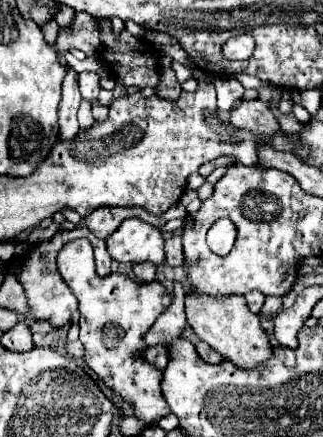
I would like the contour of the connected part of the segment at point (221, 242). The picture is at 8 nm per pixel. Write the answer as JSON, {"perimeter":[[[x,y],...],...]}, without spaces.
{"perimeter":[[[227,218],[225,220],[219,220],[209,232],[207,232],[207,244],[213,252],[217,254],[229,254],[229,250],[233,248],[233,242],[237,238],[237,230],[235,230],[235,224],[229,222]]]}

